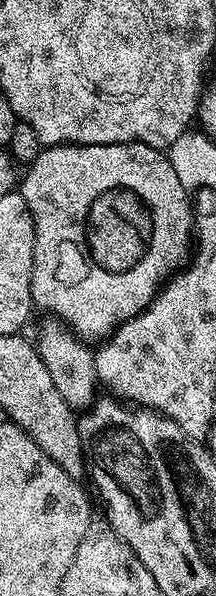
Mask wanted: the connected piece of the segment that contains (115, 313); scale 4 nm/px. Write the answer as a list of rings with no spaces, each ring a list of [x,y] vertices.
[[[51,144],[43,147],[38,157],[29,161],[27,168],[30,169],[21,177],[20,191],[30,215],[34,217],[31,305],[37,311],[39,308],[47,317],[61,320],[75,336],[86,342],[101,341],[109,336],[119,324],[123,324],[128,318],[145,310],[158,295],[158,289],[162,287],[167,277],[187,259],[191,251],[192,216],[190,220],[190,200],[186,197],[188,189],[180,182],[180,178],[176,178],[175,161],[169,160],[166,156],[169,155],[147,144]]]

